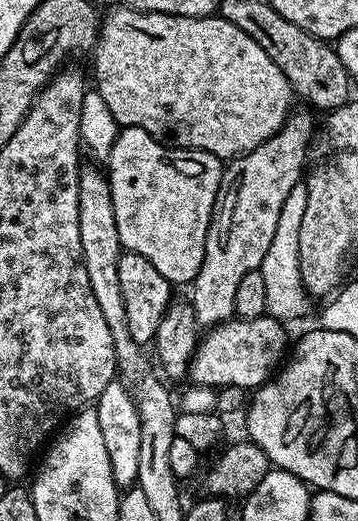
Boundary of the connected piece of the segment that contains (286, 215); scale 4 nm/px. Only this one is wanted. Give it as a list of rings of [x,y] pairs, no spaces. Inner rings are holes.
[[[299,184],[288,192],[288,198],[280,208],[280,218],[276,220],[276,234],[272,236],[272,244],[268,244],[268,252],[261,264],[264,276],[264,289],[268,292],[266,305],[269,317],[279,320],[286,318],[302,318],[310,310],[311,299],[302,289],[300,268],[298,267],[298,248],[300,246],[300,220],[304,218],[306,203],[305,185]]]

